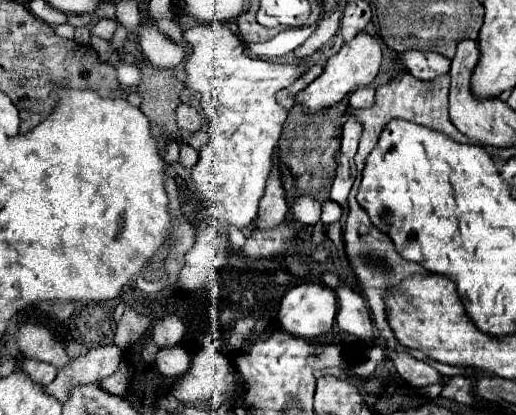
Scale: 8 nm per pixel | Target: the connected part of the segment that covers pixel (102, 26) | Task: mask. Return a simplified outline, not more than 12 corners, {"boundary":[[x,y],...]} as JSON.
{"boundary":[[101,19],[93,25],[93,35],[109,41],[117,23]]}

